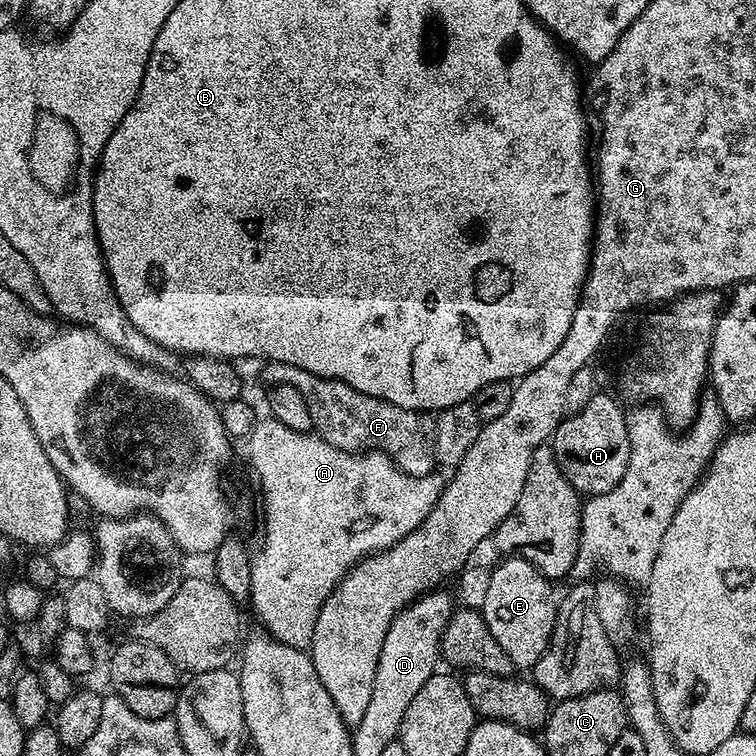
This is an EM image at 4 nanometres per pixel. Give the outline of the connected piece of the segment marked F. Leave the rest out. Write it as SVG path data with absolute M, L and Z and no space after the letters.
M275 362L263 366L265 368L261 370L260 376L265 380L265 385L294 386L294 390L306 398L306 410L310 410L315 435L321 436L330 446L357 454L382 452L408 476L433 475L437 467L434 454L436 417L433 413L394 406L394 402L386 402L382 398L370 398L370 394L354 390L354 386L345 380L331 380L310 374L310 370L302 370L302 366Z

